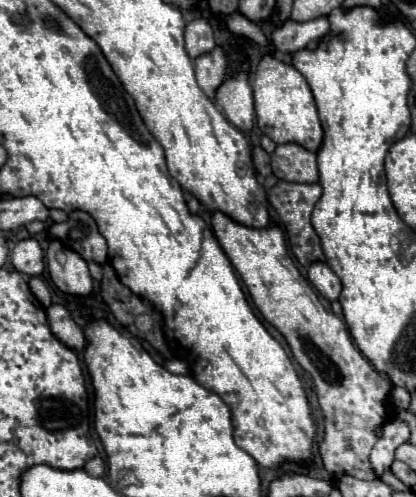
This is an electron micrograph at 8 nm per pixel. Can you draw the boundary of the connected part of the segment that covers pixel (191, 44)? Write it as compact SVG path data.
M196 18L186 24L184 40L186 40L186 52L192 60L196 60L198 56L208 54L216 48L212 26L204 18Z

